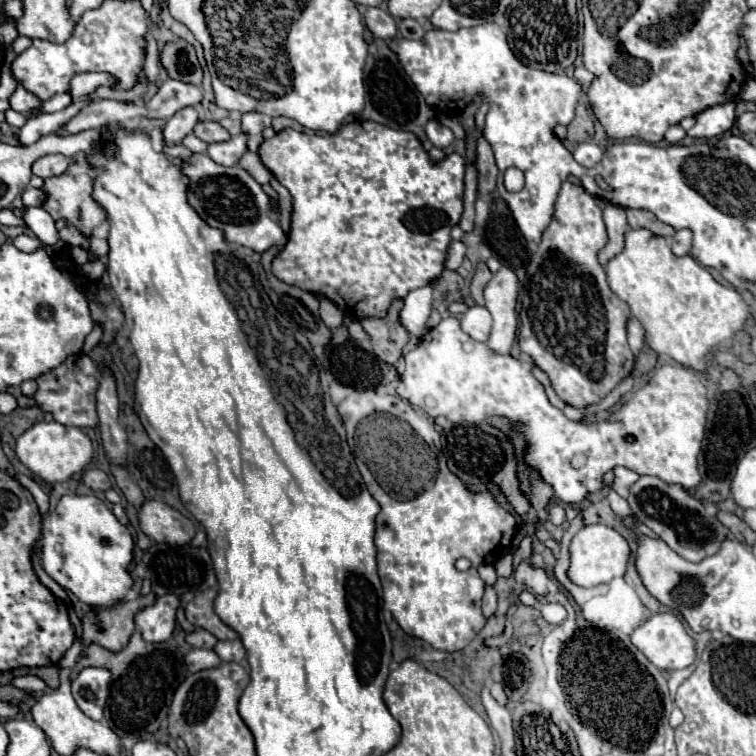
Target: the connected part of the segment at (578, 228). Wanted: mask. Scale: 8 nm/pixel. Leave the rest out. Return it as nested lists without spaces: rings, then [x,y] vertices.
[[[565,181],[555,201],[555,213],[549,227],[543,231],[539,249],[527,267],[527,283],[521,307],[521,331],[519,347],[531,355],[537,367],[541,367],[555,389],[555,393],[569,405],[583,407],[603,399],[623,377],[633,371],[633,353],[627,343],[627,321],[631,317],[629,305],[621,301],[607,285],[605,269],[597,259],[597,251],[605,245],[607,233],[601,219],[601,209],[595,197],[581,185]]]

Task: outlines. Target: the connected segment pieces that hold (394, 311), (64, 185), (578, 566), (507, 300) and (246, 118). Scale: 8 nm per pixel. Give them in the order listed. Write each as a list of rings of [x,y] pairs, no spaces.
[[[397,299],[397,301],[393,301],[387,317],[383,317],[383,319],[375,319],[375,317],[361,319],[363,329],[371,335],[373,343],[375,343],[375,347],[373,347],[375,355],[379,359],[387,361],[389,365],[395,365],[399,361],[401,349],[405,347],[405,343],[409,339],[409,333],[399,319],[401,307],[403,307],[403,301]]]
[[[57,175],[57,177],[49,177],[43,183],[43,193],[45,193],[45,201],[43,201],[43,209],[55,219],[63,219],[67,221],[67,225],[73,225],[81,231],[81,235],[85,239],[89,239],[93,235],[93,229],[99,227],[105,221],[105,211],[93,201],[91,191],[93,191],[93,179],[89,175]]]
[[[587,525],[575,533],[569,545],[569,569],[567,577],[571,583],[579,587],[593,587],[599,583],[609,583],[615,577],[623,577],[629,561],[629,545],[627,541],[611,527],[605,525]]]
[[[501,267],[485,287],[485,307],[493,315],[493,329],[489,335],[489,349],[497,355],[509,355],[517,335],[517,275],[509,267]]]
[[[245,113],[243,115],[243,133],[247,133],[249,151],[257,153],[259,145],[263,143],[263,129],[271,125],[271,117],[263,113]]]

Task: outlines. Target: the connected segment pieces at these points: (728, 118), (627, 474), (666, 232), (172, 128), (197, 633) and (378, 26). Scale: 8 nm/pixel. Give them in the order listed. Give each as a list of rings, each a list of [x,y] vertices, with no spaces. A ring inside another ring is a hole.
[[[723,103],[709,107],[697,115],[697,123],[687,131],[689,137],[695,139],[713,139],[721,137],[735,125],[735,103]]]
[[[615,467],[613,471],[615,471],[615,485],[613,485],[613,489],[615,489],[621,497],[627,497],[629,487],[639,479],[639,475],[633,473],[633,471],[629,471],[629,469],[625,469],[625,467]]]
[[[627,209],[627,219],[629,219],[631,227],[645,227],[663,237],[673,237],[673,233],[675,233],[675,229],[671,225],[665,225],[663,221],[659,221],[653,213],[649,213],[645,209]]]
[[[185,107],[181,111],[177,111],[167,123],[165,123],[165,129],[163,129],[163,137],[165,137],[165,143],[167,145],[177,145],[181,143],[181,139],[189,133],[193,133],[193,127],[197,123],[197,111],[193,107]]]
[[[195,629],[191,633],[187,633],[187,643],[193,645],[193,647],[203,647],[203,649],[213,649],[215,643],[217,643],[217,637],[211,635],[209,631],[205,629]]]
[[[369,7],[363,17],[365,17],[365,23],[367,23],[367,29],[375,37],[391,39],[391,37],[397,35],[397,27],[395,27],[395,21],[389,15],[389,11],[385,11],[381,7]]]

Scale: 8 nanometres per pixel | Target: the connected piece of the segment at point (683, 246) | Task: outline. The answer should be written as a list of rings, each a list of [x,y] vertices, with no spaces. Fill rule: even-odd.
[[[689,229],[677,231],[673,239],[675,241],[671,243],[671,247],[673,247],[673,253],[675,255],[687,255],[691,251],[691,231]]]

